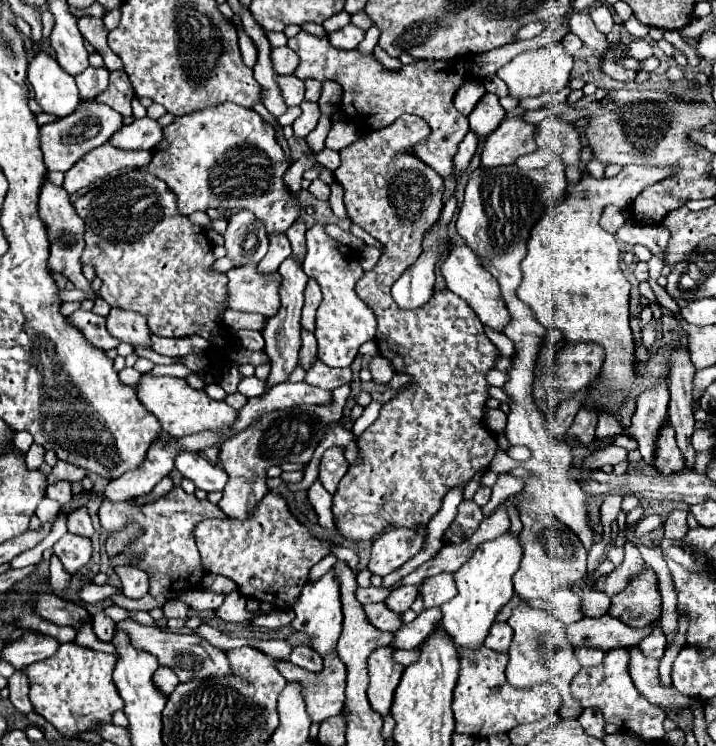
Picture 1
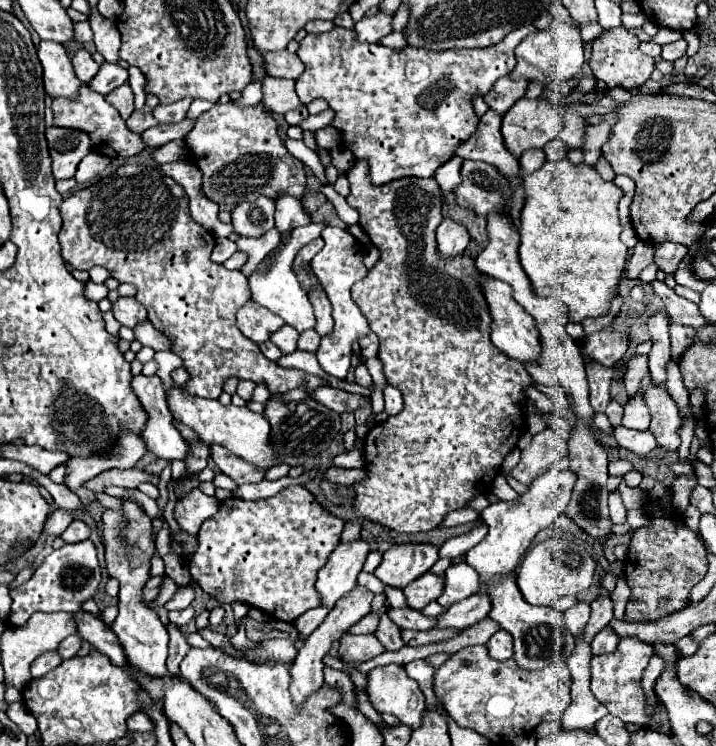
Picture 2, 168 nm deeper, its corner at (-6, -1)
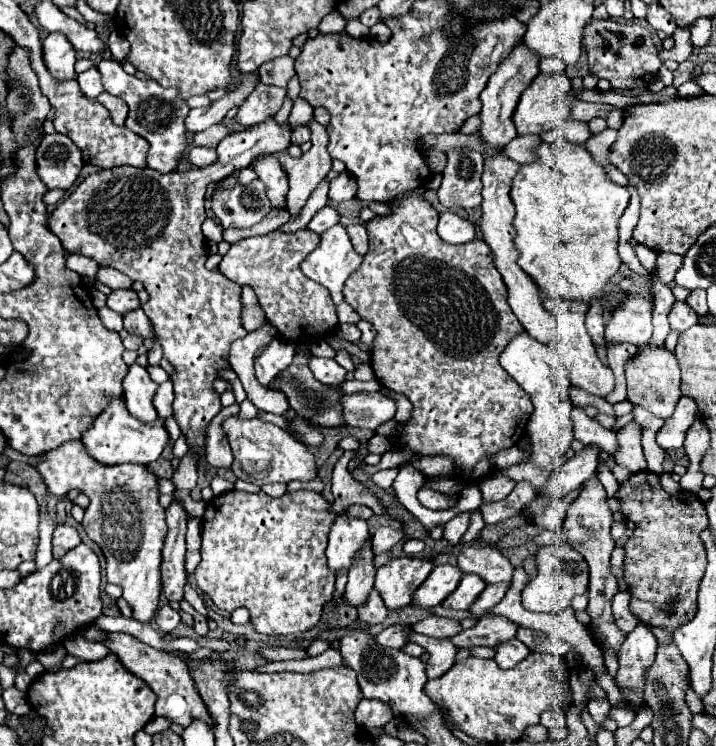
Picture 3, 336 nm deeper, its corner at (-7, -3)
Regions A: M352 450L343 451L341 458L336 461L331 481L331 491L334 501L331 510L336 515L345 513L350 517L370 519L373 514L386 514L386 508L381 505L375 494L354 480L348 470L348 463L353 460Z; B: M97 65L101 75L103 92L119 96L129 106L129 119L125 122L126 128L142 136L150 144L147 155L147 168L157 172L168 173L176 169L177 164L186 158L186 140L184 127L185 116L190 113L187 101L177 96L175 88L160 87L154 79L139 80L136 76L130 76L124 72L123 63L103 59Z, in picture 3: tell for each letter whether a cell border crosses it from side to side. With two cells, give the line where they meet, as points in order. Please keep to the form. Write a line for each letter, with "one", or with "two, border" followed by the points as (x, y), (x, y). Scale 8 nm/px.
A: two, border (345, 512), (352, 504), (365, 504), (374, 513)
B: one

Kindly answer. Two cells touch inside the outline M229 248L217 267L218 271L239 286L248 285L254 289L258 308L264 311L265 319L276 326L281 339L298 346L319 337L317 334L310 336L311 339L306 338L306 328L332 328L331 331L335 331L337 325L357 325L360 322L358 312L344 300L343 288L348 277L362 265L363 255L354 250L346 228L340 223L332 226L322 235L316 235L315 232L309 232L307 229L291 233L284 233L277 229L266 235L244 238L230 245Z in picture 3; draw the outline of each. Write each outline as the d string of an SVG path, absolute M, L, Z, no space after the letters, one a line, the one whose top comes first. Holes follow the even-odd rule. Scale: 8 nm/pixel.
M338 223L321 235L320 245L318 245L313 252L310 252L310 254L306 256L306 259L300 263L300 268L303 274L305 274L305 277L322 284L322 286L330 291L330 297L332 297L337 312L338 325L357 325L361 320L358 312L344 300L343 288L348 277L360 268L362 262L363 255L358 254L358 252L354 250L346 228Z
M279 229L266 235L248 237L230 245L218 271L236 282L239 286L248 285L254 289L257 306L264 311L265 319L278 329L279 337L298 346L319 336L306 338L306 328L332 328L338 325L335 304L330 291L322 284L312 281L303 274L300 263L320 245L321 235L300 229L297 232L284 233Z

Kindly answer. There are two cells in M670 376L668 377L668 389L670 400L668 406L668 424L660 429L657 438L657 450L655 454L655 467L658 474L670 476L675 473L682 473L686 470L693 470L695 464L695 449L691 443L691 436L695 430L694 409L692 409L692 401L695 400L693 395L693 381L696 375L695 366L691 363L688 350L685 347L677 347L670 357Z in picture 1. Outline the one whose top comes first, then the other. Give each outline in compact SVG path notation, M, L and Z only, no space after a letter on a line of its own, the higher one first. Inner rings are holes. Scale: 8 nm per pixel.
M677 347L670 357L670 376L668 377L668 389L670 400L668 406L668 424L672 425L678 449L685 456L686 470L693 470L695 464L695 449L691 443L691 436L695 430L694 409L692 401L693 381L696 375L695 366L691 363L688 350L685 347Z
M670 424L660 429L655 459L654 465L658 474L670 476L686 471L685 456L682 456L681 449L678 449L674 429Z

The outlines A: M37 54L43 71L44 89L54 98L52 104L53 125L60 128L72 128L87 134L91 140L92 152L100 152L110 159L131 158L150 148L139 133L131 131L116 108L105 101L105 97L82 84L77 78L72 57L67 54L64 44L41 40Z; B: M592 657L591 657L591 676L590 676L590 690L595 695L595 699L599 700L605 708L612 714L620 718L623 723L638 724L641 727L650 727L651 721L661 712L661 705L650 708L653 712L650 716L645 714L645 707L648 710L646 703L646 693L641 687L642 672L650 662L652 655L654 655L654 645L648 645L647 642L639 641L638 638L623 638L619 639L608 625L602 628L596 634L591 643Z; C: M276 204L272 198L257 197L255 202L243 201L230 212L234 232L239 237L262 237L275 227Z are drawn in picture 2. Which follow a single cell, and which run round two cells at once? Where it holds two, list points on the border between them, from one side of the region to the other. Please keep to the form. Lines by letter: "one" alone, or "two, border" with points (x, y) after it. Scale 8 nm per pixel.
A: two, border (82, 84), (78, 88), (76, 97), (57, 96), (54, 98)
B: two, border (620, 639), (612, 651), (592, 655)
C: one

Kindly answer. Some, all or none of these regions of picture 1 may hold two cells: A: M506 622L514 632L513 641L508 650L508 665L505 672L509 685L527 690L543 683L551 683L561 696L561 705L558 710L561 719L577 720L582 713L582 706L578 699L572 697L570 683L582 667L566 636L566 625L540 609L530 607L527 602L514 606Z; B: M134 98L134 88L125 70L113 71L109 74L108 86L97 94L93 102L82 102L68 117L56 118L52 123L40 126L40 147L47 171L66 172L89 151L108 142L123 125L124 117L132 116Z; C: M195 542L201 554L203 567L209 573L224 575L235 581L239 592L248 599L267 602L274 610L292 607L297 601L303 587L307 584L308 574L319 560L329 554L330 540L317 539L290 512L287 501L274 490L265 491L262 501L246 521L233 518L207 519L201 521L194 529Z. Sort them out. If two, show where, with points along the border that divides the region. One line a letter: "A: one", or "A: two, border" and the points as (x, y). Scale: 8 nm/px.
A: one
B: two, border (94, 101), (110, 106), (123, 117)
C: one

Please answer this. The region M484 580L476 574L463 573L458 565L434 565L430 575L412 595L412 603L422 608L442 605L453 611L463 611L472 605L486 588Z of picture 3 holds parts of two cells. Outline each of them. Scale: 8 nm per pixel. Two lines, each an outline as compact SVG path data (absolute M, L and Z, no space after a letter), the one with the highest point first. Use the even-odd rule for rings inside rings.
M448 563L434 565L430 575L418 586L412 595L412 603L422 608L433 608L444 602L448 595L454 592L456 585L463 576L458 565Z
M463 573L454 592L448 595L441 605L447 609L452 608L453 611L467 610L473 601L476 600L476 597L480 596L480 593L484 591L486 586L480 576Z

